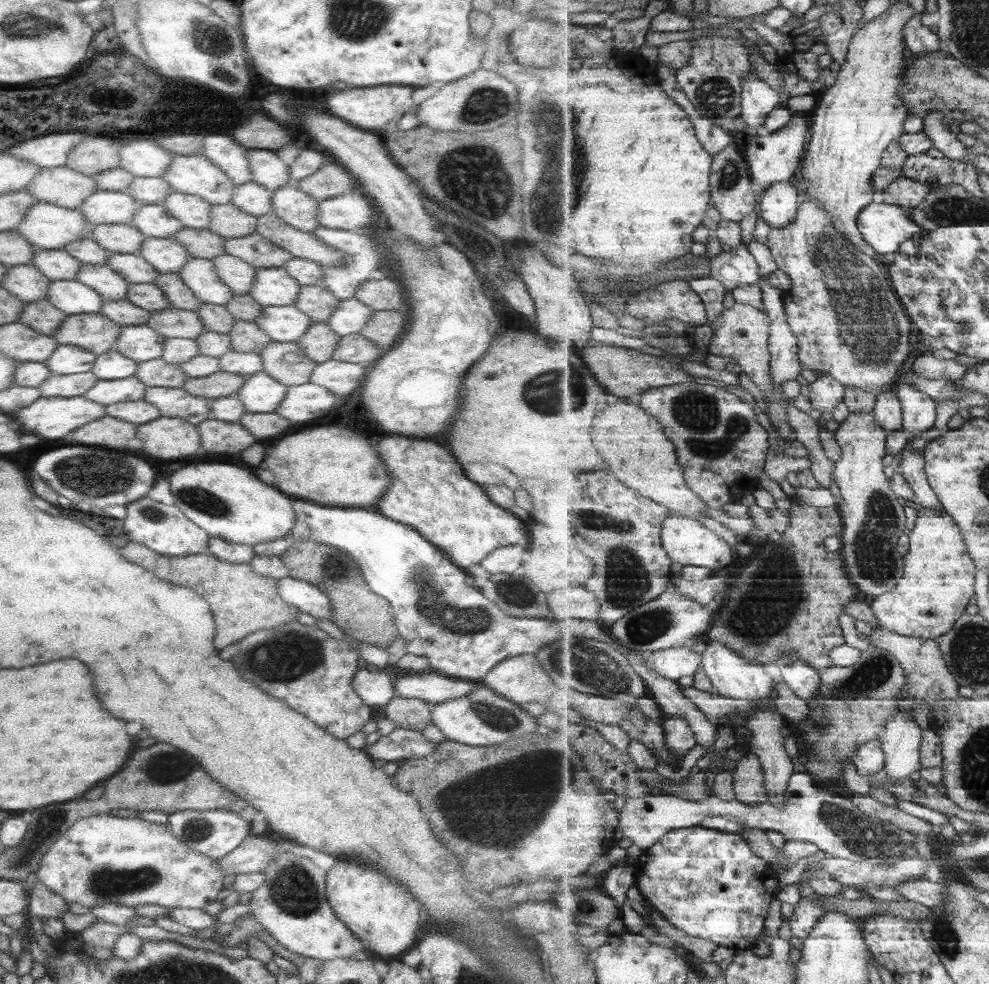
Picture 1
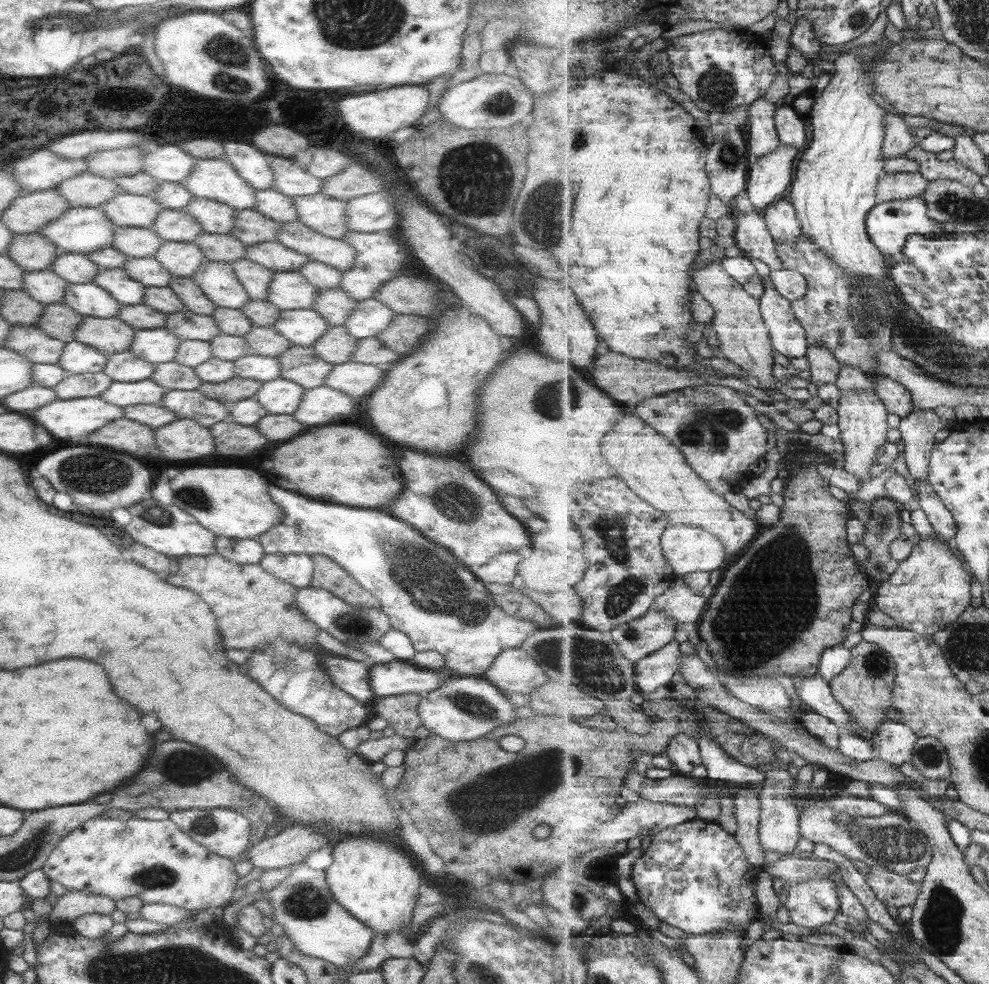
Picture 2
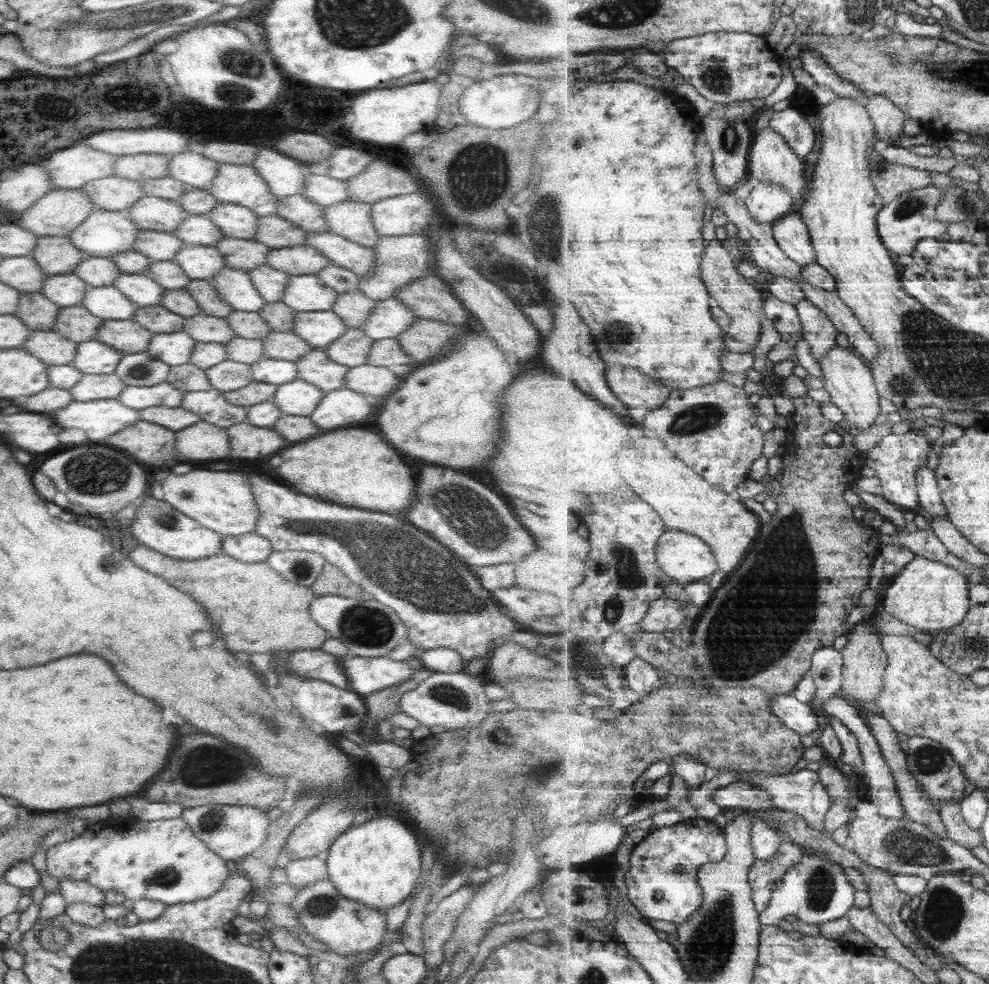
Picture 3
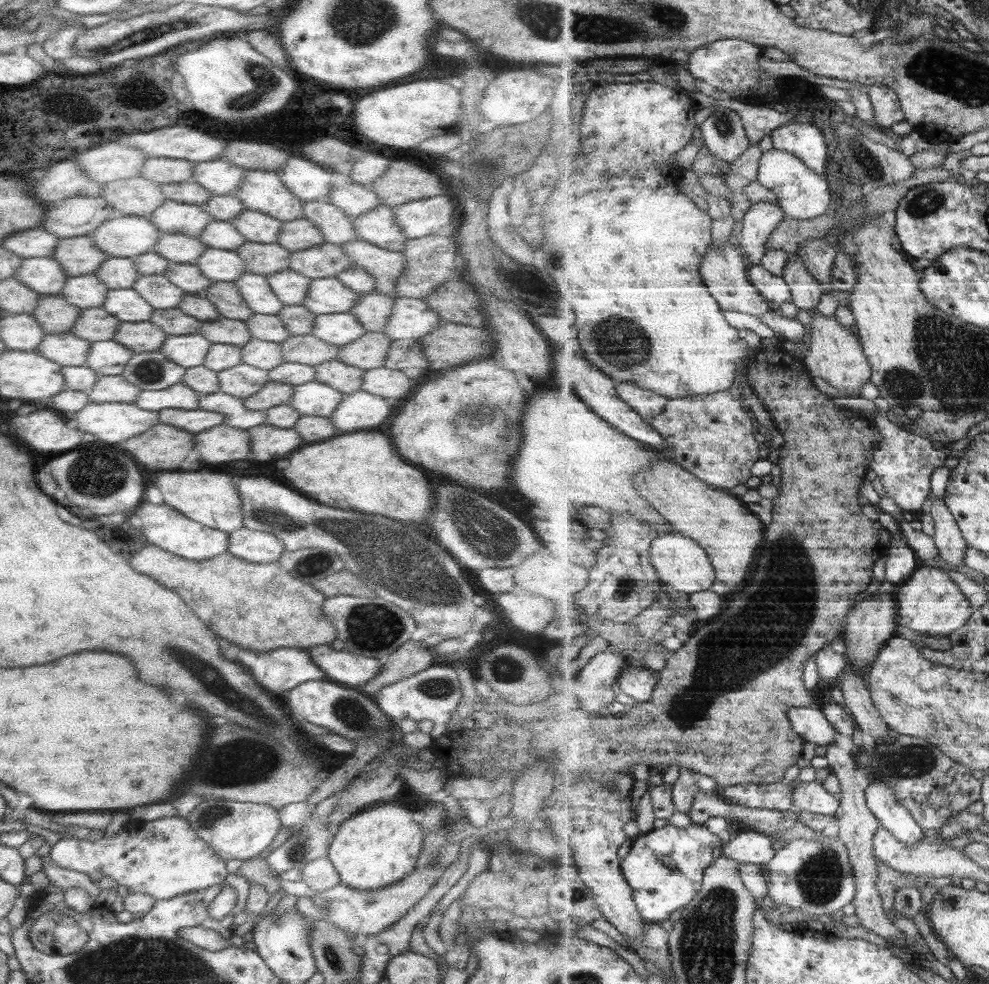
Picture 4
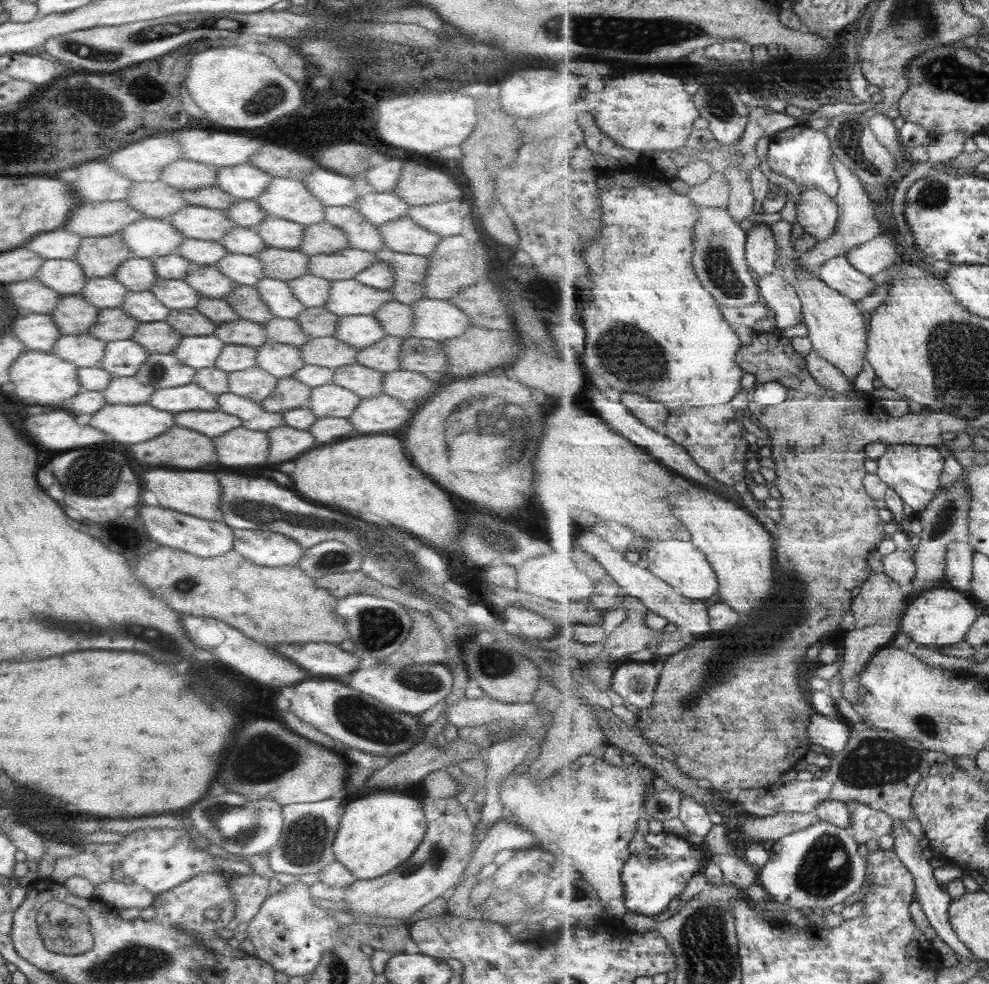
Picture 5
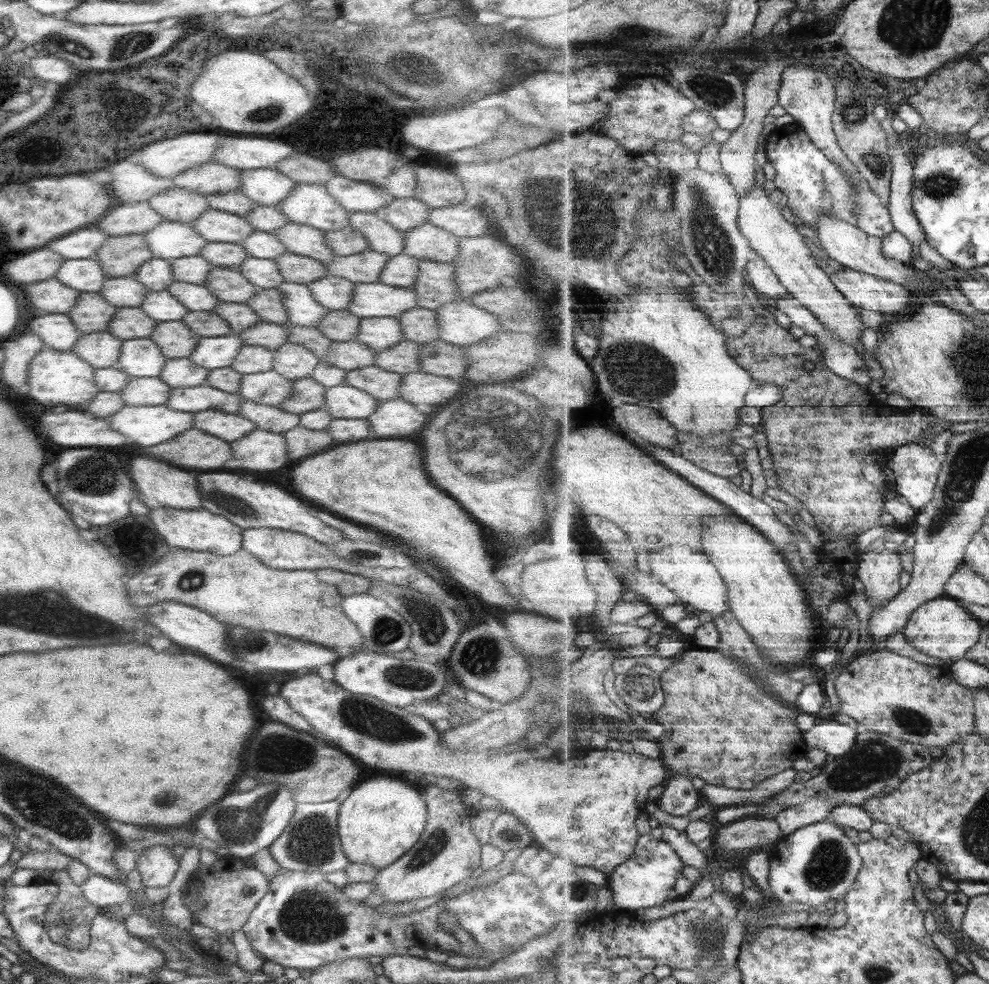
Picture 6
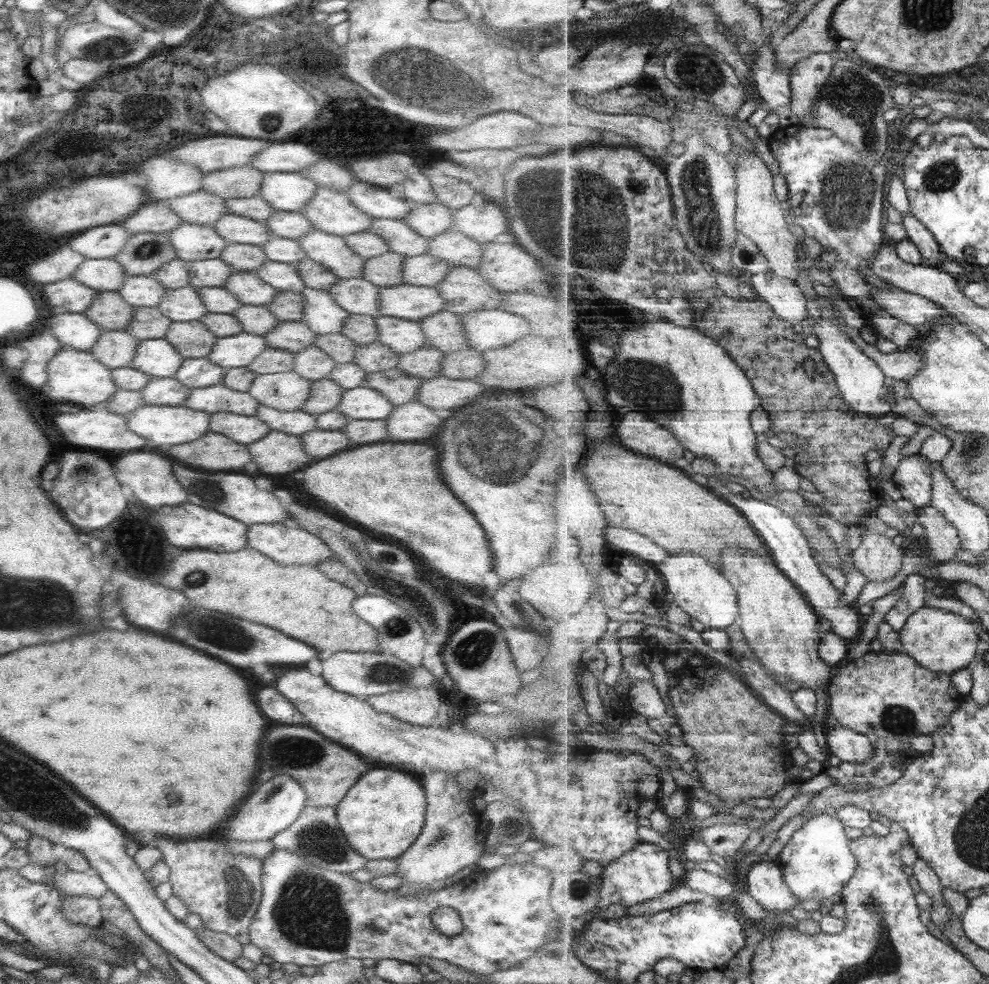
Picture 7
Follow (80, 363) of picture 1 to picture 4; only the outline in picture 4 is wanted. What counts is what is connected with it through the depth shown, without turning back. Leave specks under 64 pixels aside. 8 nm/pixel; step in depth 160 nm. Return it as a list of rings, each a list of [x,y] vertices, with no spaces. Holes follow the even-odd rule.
[[[111,340],[89,343],[85,366],[97,375],[119,376],[133,352]]]

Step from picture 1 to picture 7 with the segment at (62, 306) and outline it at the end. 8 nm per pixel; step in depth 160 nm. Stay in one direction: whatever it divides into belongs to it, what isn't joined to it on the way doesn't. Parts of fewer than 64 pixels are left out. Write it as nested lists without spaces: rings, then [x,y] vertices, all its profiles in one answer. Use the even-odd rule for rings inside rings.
[[[188,284],[176,290],[166,291],[156,307],[170,322],[197,321],[205,313],[197,290]]]

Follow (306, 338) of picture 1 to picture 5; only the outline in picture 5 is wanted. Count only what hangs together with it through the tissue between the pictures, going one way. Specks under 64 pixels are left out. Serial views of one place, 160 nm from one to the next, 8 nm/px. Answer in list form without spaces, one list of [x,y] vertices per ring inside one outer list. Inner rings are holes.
[[[385,335],[381,340],[358,349],[355,353],[355,363],[381,374],[399,370],[400,344],[399,337]]]

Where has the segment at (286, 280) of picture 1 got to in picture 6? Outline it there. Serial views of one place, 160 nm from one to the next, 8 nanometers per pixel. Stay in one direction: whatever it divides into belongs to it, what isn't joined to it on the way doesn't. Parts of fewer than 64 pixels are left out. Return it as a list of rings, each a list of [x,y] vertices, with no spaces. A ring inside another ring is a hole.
[[[379,282],[354,285],[351,300],[344,309],[359,319],[361,317],[395,319],[407,309],[417,307],[417,297],[411,288],[389,287]]]

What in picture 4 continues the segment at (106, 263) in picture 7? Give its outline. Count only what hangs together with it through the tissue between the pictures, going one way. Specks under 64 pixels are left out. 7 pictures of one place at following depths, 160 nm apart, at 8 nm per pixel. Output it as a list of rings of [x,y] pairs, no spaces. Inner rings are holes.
[[[50,257],[21,259],[12,277],[37,295],[59,295],[67,278]]]

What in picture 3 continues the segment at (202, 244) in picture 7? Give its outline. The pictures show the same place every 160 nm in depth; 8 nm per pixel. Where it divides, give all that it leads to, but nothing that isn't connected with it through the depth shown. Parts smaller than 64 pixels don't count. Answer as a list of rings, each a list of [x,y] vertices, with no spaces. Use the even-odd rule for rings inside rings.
[[[93,209],[93,212],[65,238],[81,255],[109,258],[121,252],[131,251],[131,243],[137,234],[127,209],[118,212]]]

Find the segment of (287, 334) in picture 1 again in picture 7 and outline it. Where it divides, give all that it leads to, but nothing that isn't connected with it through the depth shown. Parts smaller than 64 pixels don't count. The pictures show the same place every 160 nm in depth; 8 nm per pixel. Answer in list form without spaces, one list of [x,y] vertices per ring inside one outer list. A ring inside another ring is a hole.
[[[379,315],[374,316],[373,320],[377,331],[376,341],[397,355],[424,345],[421,329],[416,322]]]

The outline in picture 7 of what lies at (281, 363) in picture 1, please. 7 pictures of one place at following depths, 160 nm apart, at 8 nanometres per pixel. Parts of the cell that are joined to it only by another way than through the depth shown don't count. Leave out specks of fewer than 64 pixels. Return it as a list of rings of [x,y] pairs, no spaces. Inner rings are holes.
[[[389,368],[383,372],[365,373],[361,385],[375,390],[396,407],[414,400],[420,382],[420,378],[407,376],[399,369]]]

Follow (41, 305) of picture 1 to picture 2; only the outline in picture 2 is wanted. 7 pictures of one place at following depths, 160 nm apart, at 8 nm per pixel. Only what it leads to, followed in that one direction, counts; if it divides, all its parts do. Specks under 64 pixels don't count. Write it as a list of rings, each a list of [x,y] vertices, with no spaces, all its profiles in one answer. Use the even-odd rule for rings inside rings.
[[[62,303],[43,305],[43,308],[33,325],[49,338],[64,343],[73,341],[74,330],[83,316]]]

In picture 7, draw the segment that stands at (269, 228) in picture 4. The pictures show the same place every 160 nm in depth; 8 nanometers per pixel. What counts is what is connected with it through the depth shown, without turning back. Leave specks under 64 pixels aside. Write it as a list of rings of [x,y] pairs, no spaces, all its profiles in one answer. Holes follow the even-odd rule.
[[[313,229],[297,238],[297,243],[305,258],[325,267],[338,279],[359,277],[365,261],[351,253],[343,238]]]

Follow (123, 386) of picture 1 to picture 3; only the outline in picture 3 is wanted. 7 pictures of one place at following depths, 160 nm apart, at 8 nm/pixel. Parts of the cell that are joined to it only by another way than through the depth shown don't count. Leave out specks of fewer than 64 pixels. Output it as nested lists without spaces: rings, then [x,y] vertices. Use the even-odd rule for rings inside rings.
[[[163,381],[153,386],[127,386],[116,396],[117,402],[131,408],[141,410],[150,406],[166,406],[175,408],[181,400],[182,393]]]

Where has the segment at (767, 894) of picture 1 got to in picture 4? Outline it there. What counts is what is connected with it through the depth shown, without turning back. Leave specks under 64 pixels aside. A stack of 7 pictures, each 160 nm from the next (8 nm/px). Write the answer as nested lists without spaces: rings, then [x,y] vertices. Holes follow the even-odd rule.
[[[691,823],[686,828],[665,825],[661,829],[638,835],[628,855],[622,860],[622,871],[634,888],[634,899],[647,923],[661,924],[675,910],[683,910],[702,891],[704,872],[724,855],[723,842],[707,826]],[[663,856],[670,856],[674,866],[667,867]]]

